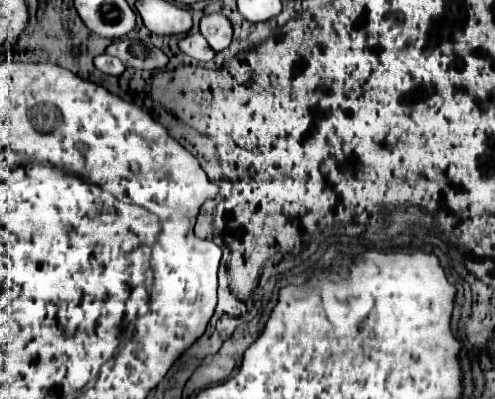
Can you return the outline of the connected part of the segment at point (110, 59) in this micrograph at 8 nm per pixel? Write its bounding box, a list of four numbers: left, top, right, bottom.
[93,54,125,76]

